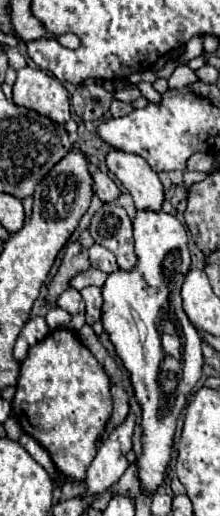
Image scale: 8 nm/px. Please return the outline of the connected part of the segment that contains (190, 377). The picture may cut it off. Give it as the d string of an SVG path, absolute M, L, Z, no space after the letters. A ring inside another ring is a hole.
M138 210L132 226L138 264L132 272L116 270L108 274L108 280L102 288L102 324L104 330L110 334L116 354L128 368L136 398L142 404L144 454L136 460L136 464L144 490L154 492L166 478L164 470L170 462L176 420L186 406L186 394L192 392L194 384L200 378L204 362L200 352L202 340L196 334L196 328L190 324L188 316L184 314L180 298L184 276L190 270L190 252L186 246L188 236L182 222L178 222L170 214ZM166 322L174 322L176 326L176 336L180 338L178 358L172 358L162 348L162 334Z

